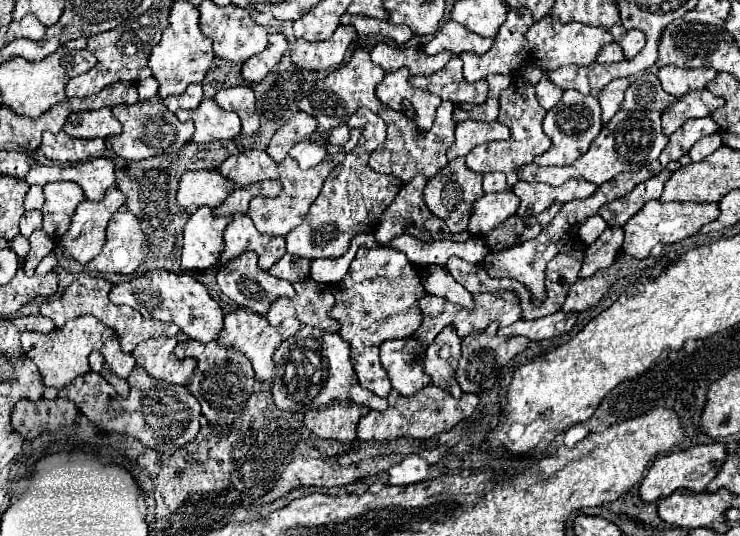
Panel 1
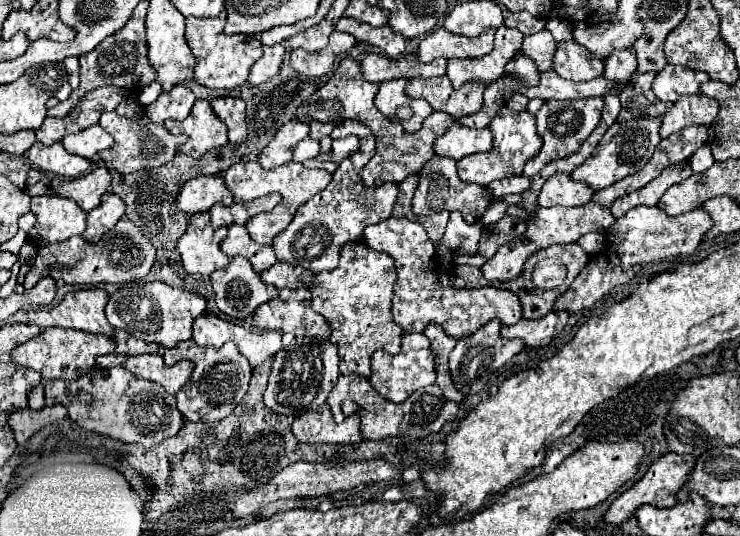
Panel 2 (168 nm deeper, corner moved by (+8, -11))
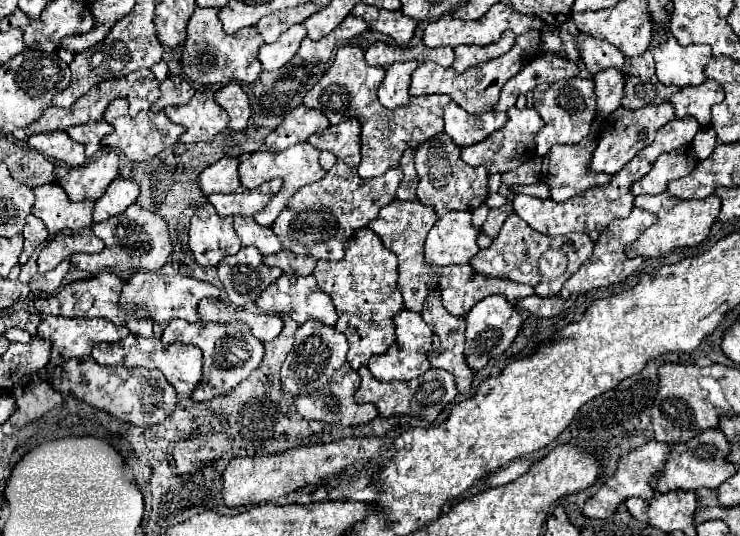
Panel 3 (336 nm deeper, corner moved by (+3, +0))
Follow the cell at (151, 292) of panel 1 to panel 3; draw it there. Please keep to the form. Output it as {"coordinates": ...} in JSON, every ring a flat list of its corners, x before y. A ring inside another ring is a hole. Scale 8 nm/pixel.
{"coordinates":[[132,276,124,284,120,308,126,314,134,316,148,316,158,322,168,322,172,318,182,318,186,322,196,322,198,320,198,302,202,298,218,298,220,290,214,284,200,282,196,278,188,276]]}

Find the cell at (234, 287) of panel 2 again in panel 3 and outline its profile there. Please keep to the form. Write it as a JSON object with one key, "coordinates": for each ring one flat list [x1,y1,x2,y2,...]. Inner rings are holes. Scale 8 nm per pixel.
{"coordinates":[[242,248,234,256,226,256,218,264,218,278,232,304,244,306,254,302,276,278,282,276,280,268,270,268,262,262,258,248]]}

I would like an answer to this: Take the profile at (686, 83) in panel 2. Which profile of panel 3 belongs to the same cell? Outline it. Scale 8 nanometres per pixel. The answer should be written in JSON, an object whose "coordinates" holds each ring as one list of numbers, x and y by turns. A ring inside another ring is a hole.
{"coordinates":[[672,34,654,36,650,54,656,62,656,76,666,86,698,86,706,80,704,68,712,58,710,46,682,46]]}

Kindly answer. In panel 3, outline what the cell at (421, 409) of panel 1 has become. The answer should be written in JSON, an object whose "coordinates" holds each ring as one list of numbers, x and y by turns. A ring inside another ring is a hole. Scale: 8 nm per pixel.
{"coordinates":[[360,368,358,374,362,378,362,384,355,394,356,402,358,404,372,402,378,408,380,416,384,416,384,418,394,416,394,414,416,414,416,416,426,418,428,422,434,422,438,418,438,414,444,410,444,406,448,406,458,394,454,376,450,372,444,372,444,370,430,368,422,376,412,378,412,380,404,380,404,382,400,382,400,380,380,382,378,378,372,376,372,372,368,368]]}

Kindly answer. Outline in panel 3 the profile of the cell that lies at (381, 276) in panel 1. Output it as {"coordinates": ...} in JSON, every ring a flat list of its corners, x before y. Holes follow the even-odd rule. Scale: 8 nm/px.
{"coordinates":[[364,228,344,250,346,254,340,262,318,260,312,276,336,306,338,322,334,328,348,336,348,362,358,370,360,366,366,366,372,356,386,354,394,344,394,316,402,310,402,294,396,286,396,256,384,248,378,234]]}

